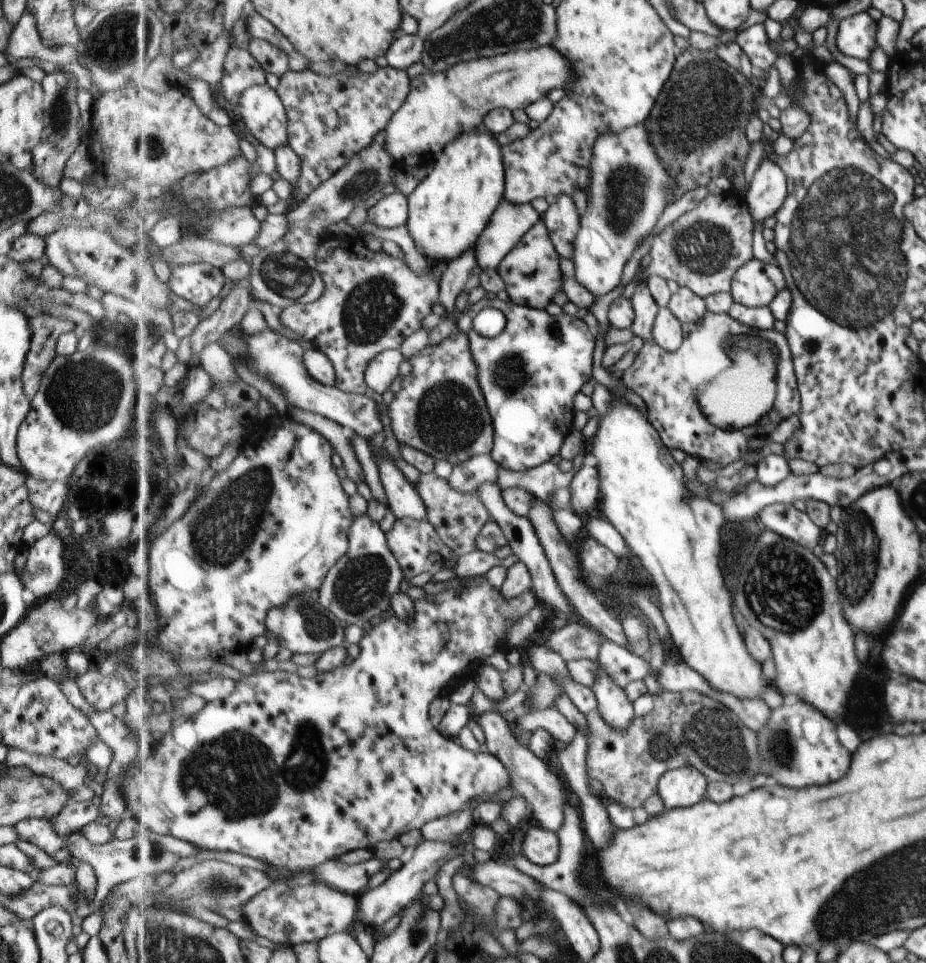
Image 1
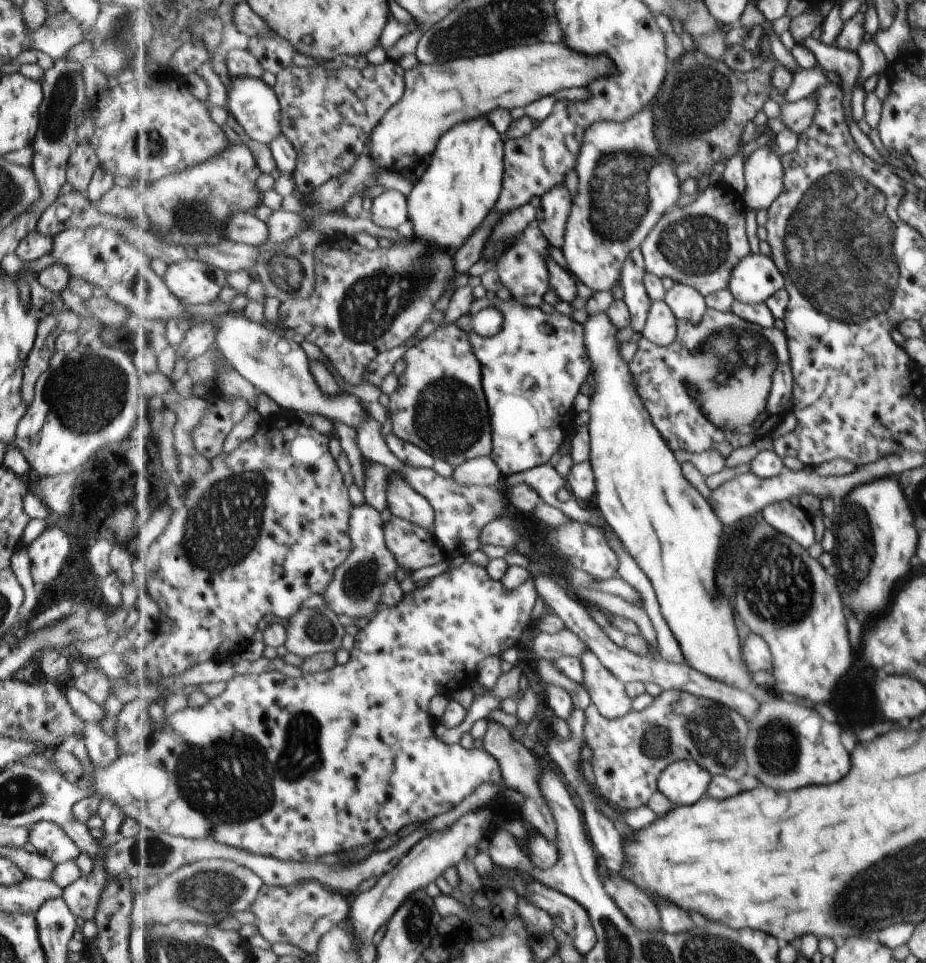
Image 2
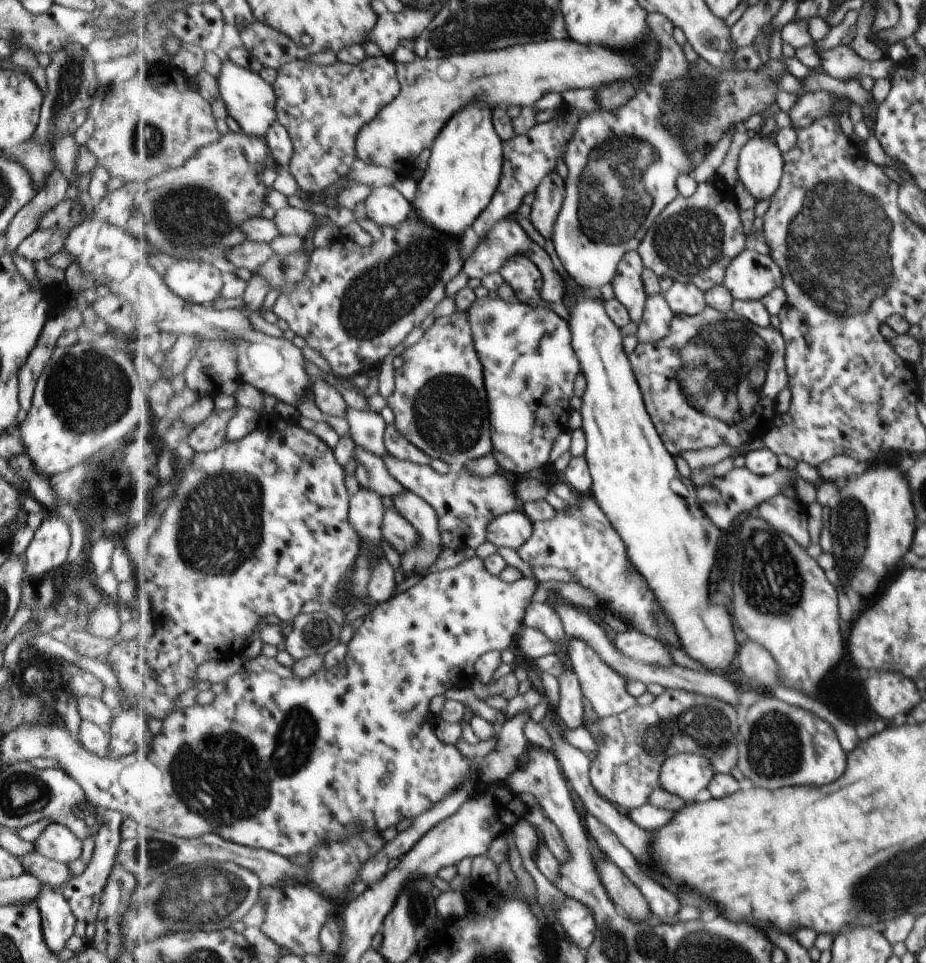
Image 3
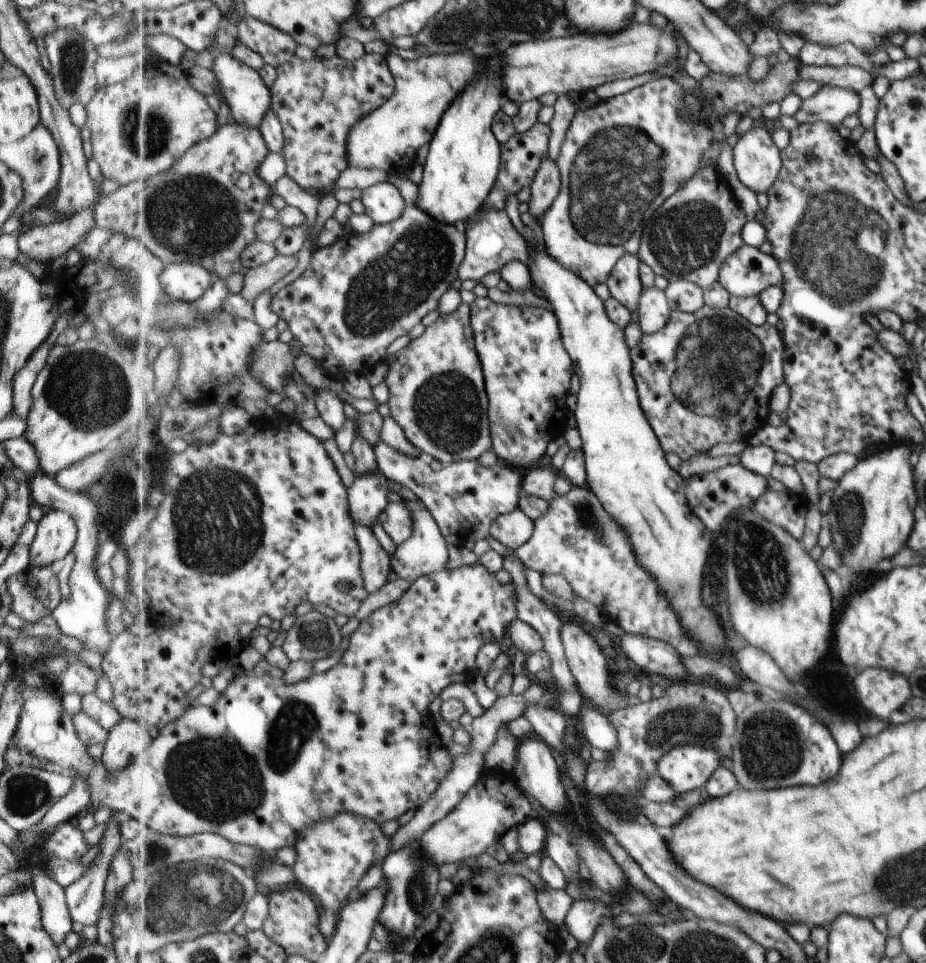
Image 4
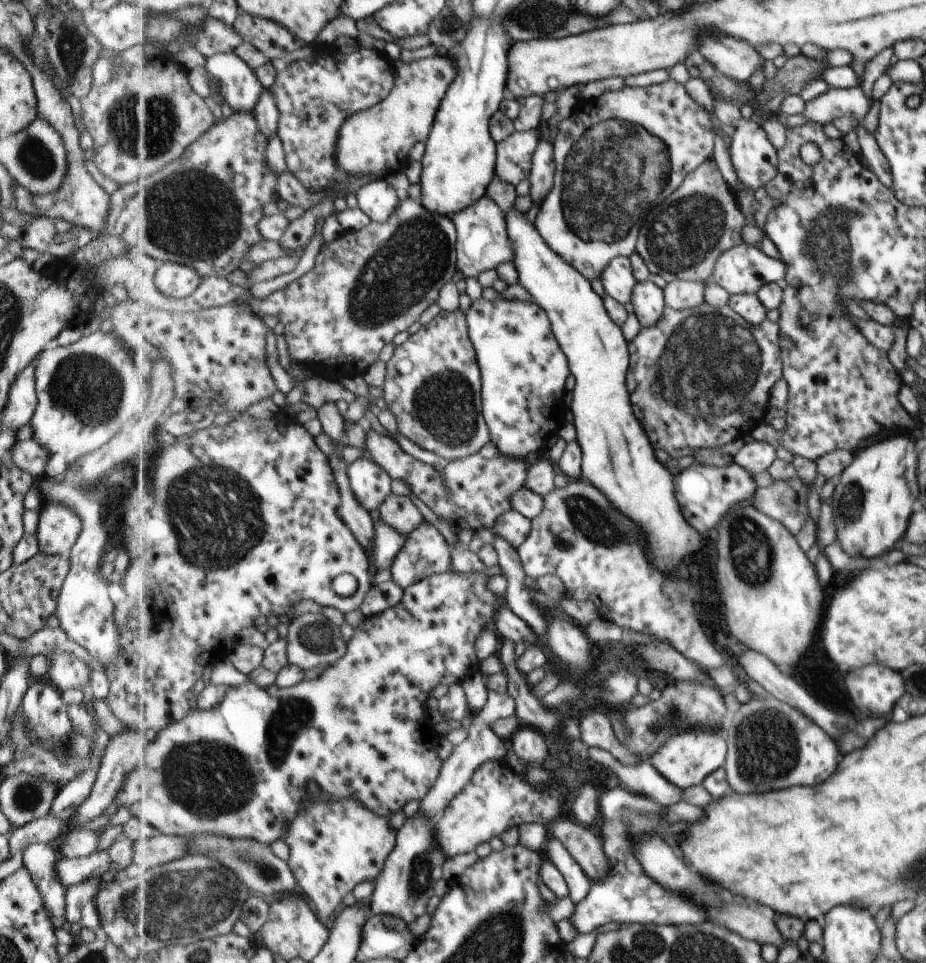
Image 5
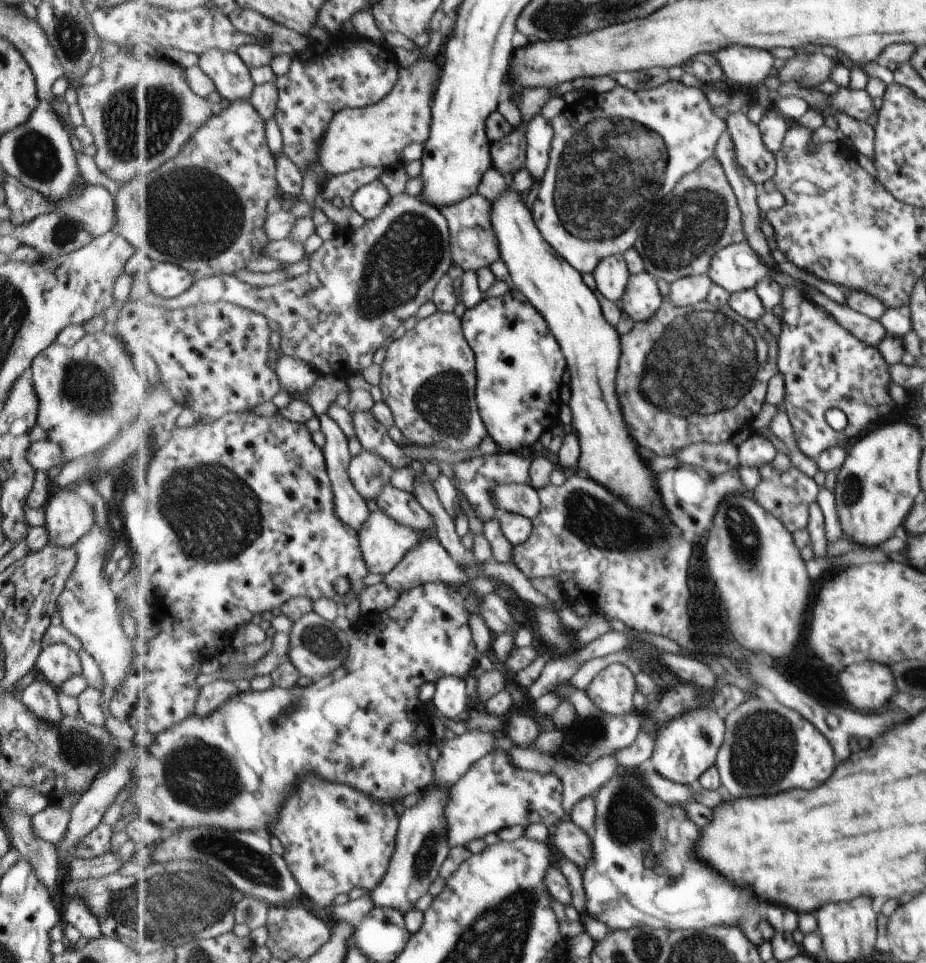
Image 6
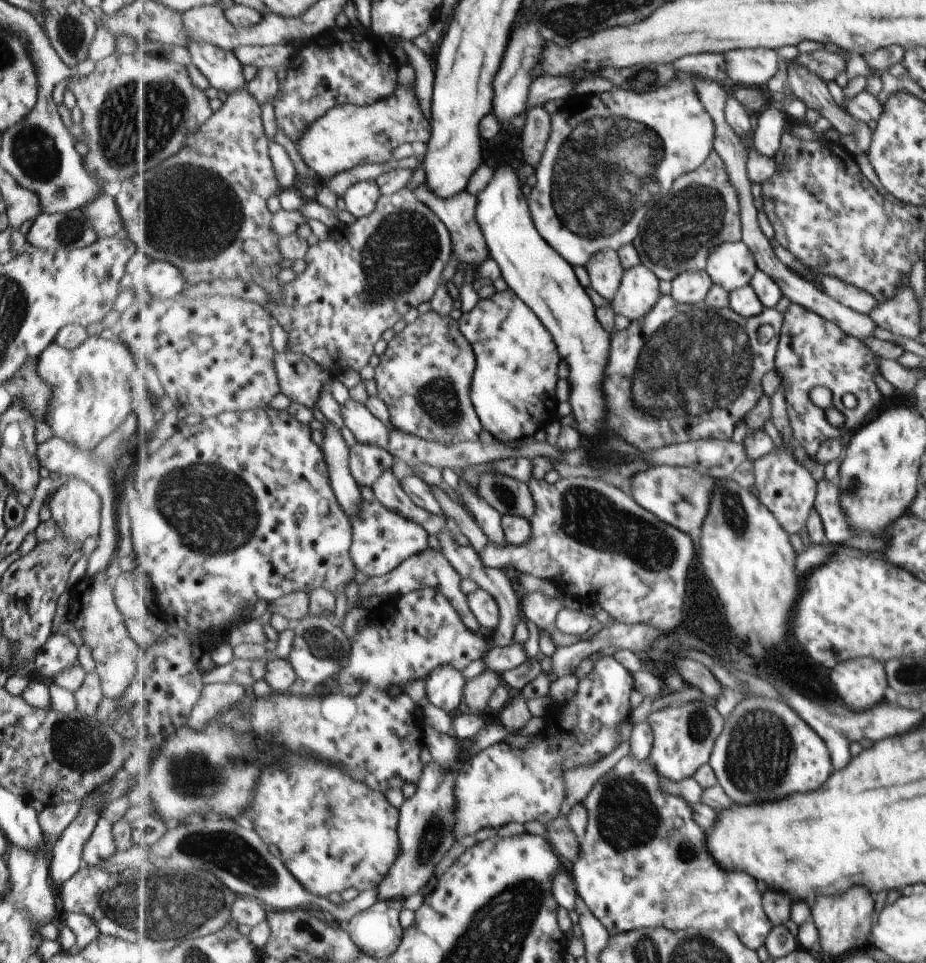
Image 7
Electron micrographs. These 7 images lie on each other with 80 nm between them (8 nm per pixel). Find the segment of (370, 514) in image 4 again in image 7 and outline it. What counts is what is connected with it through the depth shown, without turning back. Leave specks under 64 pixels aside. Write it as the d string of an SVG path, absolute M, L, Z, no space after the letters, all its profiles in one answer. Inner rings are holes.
M357 441L350 449L350 470L355 481L371 490L377 478L381 478L385 470L393 468L393 462L396 459L390 452L375 444L361 444Z

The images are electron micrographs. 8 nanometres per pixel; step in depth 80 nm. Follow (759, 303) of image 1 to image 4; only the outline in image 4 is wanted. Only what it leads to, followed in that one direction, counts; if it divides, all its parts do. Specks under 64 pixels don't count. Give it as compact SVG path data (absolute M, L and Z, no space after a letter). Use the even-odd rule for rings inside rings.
M744 245L725 260L719 282L732 296L751 297L760 296L771 286L783 287L784 275L777 258Z

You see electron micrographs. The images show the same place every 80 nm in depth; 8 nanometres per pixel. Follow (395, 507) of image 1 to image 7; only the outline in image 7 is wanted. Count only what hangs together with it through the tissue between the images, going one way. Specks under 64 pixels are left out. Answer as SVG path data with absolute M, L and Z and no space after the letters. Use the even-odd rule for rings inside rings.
M429 548L429 550L423 550L423 553L419 552L419 554L411 556L411 558L407 558L401 566L396 570L393 570L390 574L381 577L370 577L364 585L358 586L359 598L356 607L361 607L361 604L363 604L365 600L375 598L375 596L381 596L385 599L386 597L391 596L403 596L407 593L414 592L415 590L435 588L435 590L439 590L441 594L445 594L445 596L449 598L452 606L459 612L467 627L475 632L485 634L486 631L479 623L479 620L477 620L477 616L475 616L473 610L469 608L467 595L461 592L461 580L464 579L461 578L461 574L459 574L459 572L457 572L451 565L451 562L445 557L445 554L442 551L437 552L437 550Z

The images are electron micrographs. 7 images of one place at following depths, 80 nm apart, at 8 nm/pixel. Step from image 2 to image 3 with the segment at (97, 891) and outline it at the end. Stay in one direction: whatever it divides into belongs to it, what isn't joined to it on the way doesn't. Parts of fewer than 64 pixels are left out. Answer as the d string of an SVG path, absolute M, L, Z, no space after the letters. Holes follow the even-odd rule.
M97 809L96 814L101 816L100 820L103 820L103 822L101 822L101 826L99 826L99 830L94 836L93 854L91 854L89 863L85 865L85 869L81 874L71 877L67 884L64 884L61 888L62 896L66 900L74 920L81 921L86 926L94 924L96 920L101 892L109 877L109 872L112 870L115 856L118 856L118 848L122 840L120 825L123 816L119 812L103 809Z

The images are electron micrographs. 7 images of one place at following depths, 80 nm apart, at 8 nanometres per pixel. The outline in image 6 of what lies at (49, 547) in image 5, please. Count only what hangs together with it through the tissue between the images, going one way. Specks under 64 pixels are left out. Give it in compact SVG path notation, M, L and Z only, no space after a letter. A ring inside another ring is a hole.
M74 486L59 490L43 507L48 544L72 546L93 526L93 506L74 492Z

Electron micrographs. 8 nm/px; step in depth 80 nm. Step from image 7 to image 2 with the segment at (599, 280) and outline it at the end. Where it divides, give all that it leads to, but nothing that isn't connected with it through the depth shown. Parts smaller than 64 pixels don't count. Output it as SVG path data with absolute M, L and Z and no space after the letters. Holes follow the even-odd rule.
M641 248L635 249L624 262L620 284L624 288L623 300L632 312L632 330L641 334L648 324L648 316L654 303L644 281L647 273L644 252Z

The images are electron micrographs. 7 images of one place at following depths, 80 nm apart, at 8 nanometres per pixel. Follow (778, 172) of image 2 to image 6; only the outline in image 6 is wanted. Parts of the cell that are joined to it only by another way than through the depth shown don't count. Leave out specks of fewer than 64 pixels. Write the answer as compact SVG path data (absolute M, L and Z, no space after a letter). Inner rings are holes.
M735 112L727 118L728 132L733 136L737 160L747 176L756 184L765 185L776 177L776 156L765 146L758 124L751 122L746 114Z

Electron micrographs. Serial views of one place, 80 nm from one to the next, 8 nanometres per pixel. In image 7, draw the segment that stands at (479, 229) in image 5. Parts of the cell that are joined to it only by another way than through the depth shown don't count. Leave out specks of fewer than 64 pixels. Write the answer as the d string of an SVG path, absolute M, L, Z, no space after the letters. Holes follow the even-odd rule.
M425 183L419 185L413 192L417 198L419 198L425 205L428 205L448 227L448 230L452 235L453 255L459 262L465 263L466 266L481 266L491 259L486 239L484 238L481 226L476 218L478 208L477 195L473 196L473 194L462 193L457 194L456 197L452 197L451 200L441 199L439 196L436 196Z

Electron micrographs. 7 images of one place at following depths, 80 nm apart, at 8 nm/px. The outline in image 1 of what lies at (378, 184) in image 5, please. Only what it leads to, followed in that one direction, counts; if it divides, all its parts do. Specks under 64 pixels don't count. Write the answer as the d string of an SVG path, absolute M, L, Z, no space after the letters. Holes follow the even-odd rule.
M396 190L371 207L367 219L385 229L408 225L408 205L408 197Z

